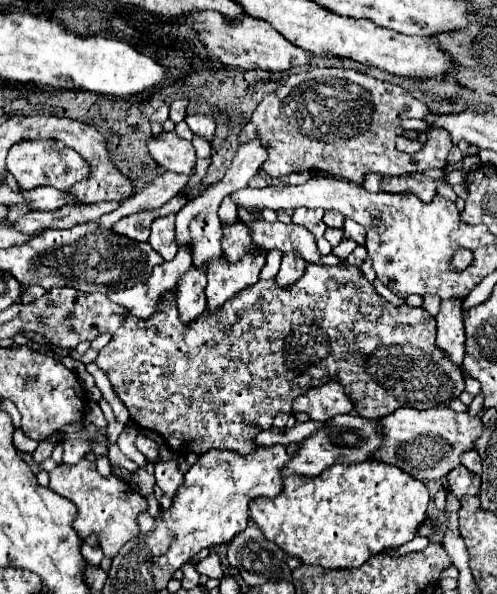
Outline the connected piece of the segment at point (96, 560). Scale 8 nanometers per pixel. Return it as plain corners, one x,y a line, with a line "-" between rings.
83,542
83,545
81,546
81,553
83,553
83,557
87,559
87,562
93,566
99,566
104,557
101,548
98,547
96,549
88,545
86,542

